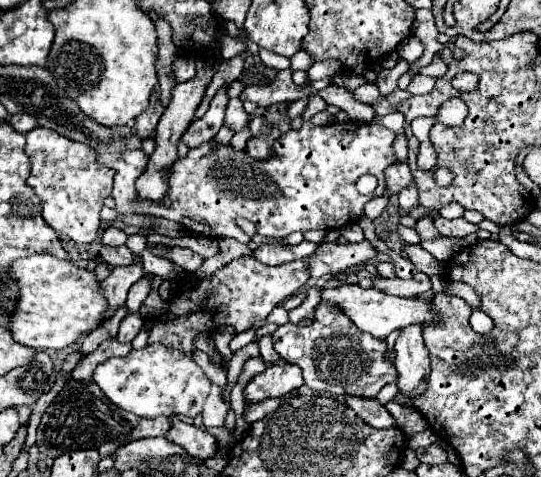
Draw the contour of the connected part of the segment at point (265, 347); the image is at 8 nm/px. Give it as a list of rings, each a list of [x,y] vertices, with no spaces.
[[[270,335],[260,337],[258,343],[260,343],[260,355],[264,357],[264,361],[272,361],[272,363],[278,363],[280,361],[280,357],[276,355],[276,351],[272,347],[272,337]]]

